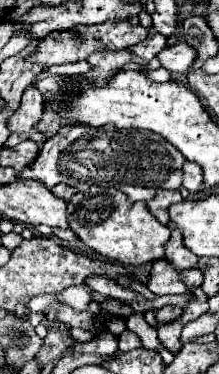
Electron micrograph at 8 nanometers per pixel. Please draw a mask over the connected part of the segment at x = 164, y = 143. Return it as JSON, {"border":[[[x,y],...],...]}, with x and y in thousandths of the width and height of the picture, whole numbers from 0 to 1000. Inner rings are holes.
{"border":[[[384,332],[274,342],[265,358],[201,380],[164,433],[137,439],[100,476],[183,481],[219,503],[292,487],[347,508],[393,508],[420,492],[530,497],[594,540],[694,535],[721,508],[813,508],[831,497],[831,444],[849,422],[740,364],[685,348],[548,348],[511,332],[411,342]]]}

